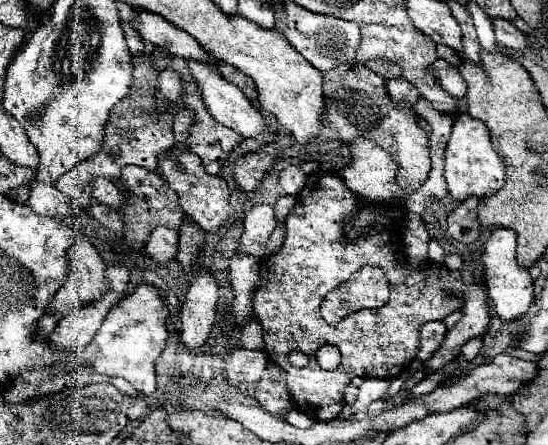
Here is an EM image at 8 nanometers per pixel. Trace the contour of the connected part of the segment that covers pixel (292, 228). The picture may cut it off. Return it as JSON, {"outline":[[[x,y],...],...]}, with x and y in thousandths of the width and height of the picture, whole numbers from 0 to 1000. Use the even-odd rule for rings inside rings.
{"outline":[[[571,389],[560,402],[560,416],[549,425],[538,465],[520,492],[520,542],[513,560],[487,578],[476,582],[476,636],[469,654],[462,658],[462,694],[465,694],[465,717],[473,721],[480,739],[480,762],[484,762],[484,791],[498,816],[520,829],[524,838],[524,879],[531,888],[531,901],[538,919],[560,928],[575,946],[608,946],[622,919],[626,919],[626,874],[641,861],[648,847],[688,847],[688,852],[717,852],[732,834],[746,825],[746,816],[761,802],[765,793],[765,739],[772,726],[783,721],[805,721],[816,708],[830,703],[841,690],[845,672],[845,627],[841,613],[819,609],[819,604],[797,604],[797,600],[768,600],[750,609],[743,600],[743,587],[735,578],[735,551],[732,551],[732,524],[724,515],[706,515],[692,510],[662,533],[655,533],[648,546],[641,546],[630,533],[626,519],[626,492],[641,488],[651,474],[651,438],[644,438],[626,402],[619,402],[611,389]],[[681,596],[695,600],[706,618],[714,667],[706,685],[692,694],[659,694],[630,712],[615,730],[600,730],[589,721],[582,690],[589,667],[626,636],[641,613],[651,604]],[[586,775],[622,775],[622,820],[611,834],[593,834],[578,820],[575,793]],[[542,784],[564,802],[564,816],[557,825],[535,825],[527,816],[527,793]]]}

